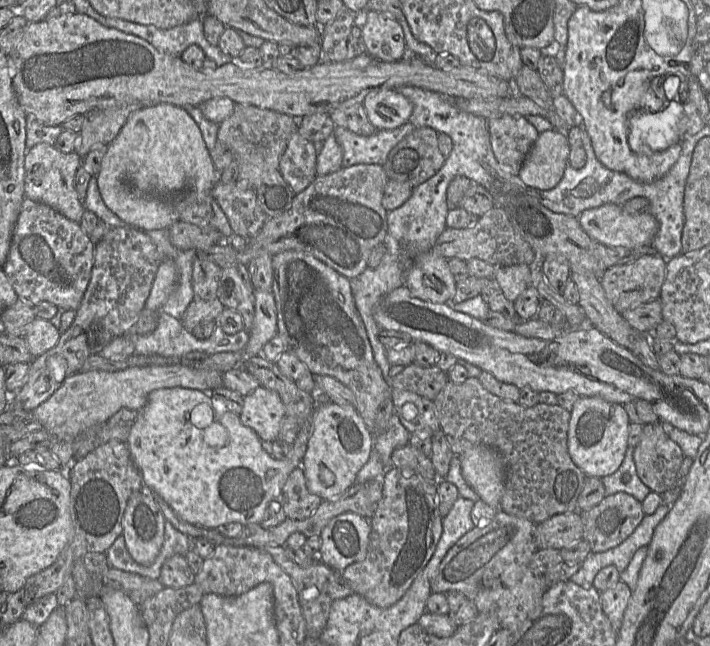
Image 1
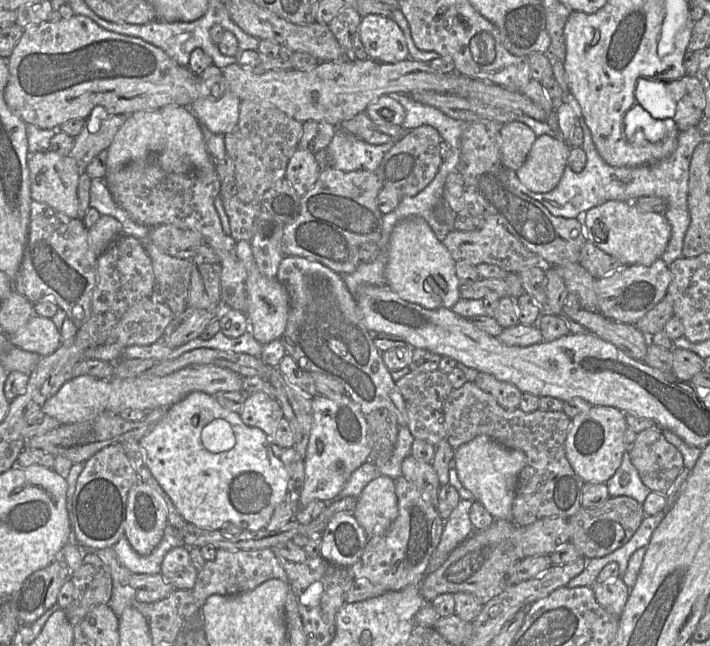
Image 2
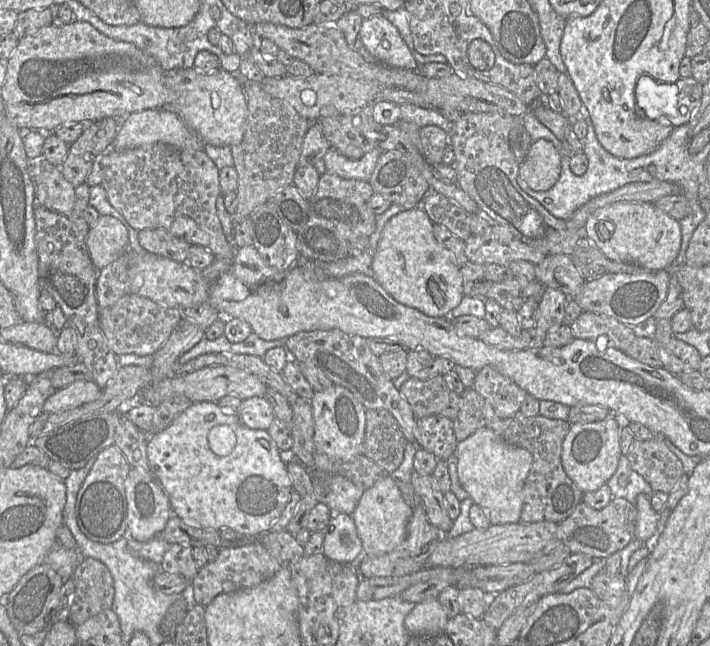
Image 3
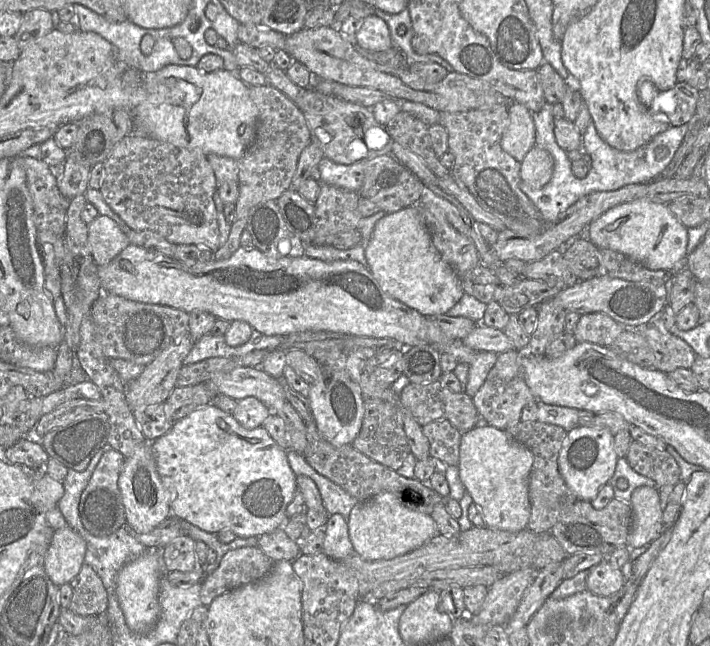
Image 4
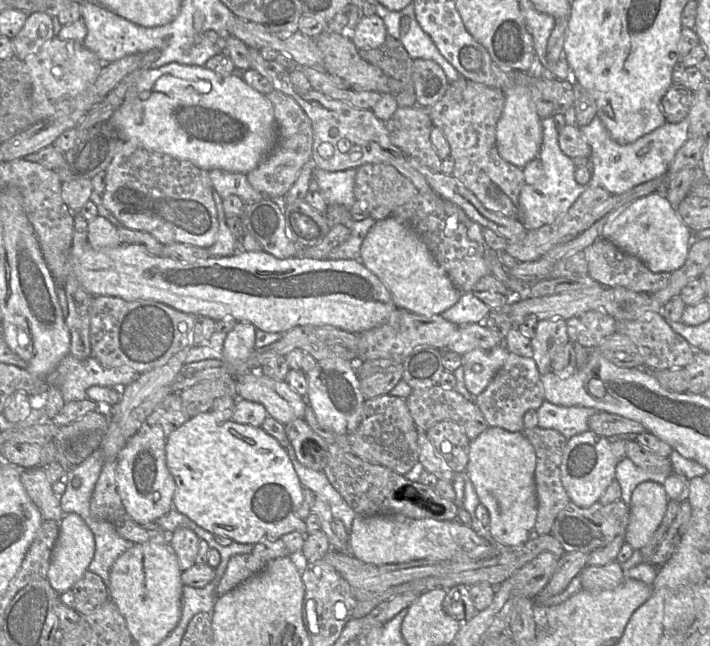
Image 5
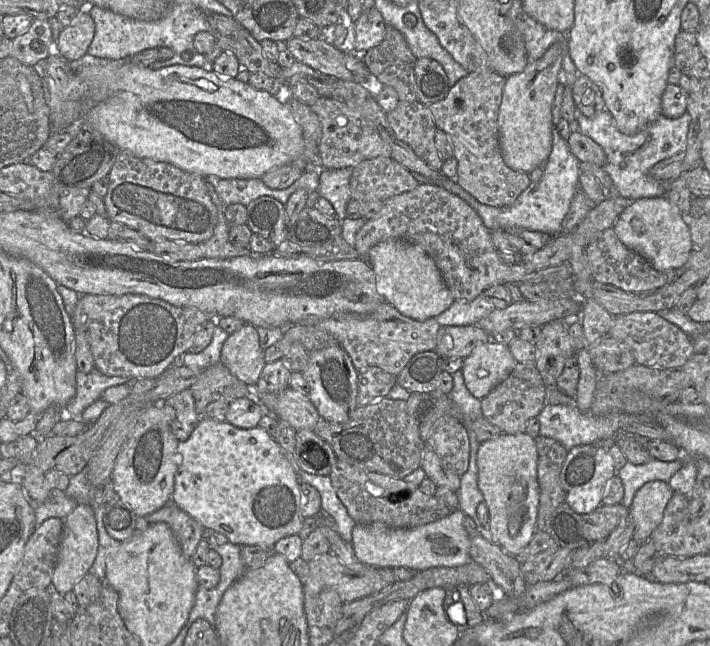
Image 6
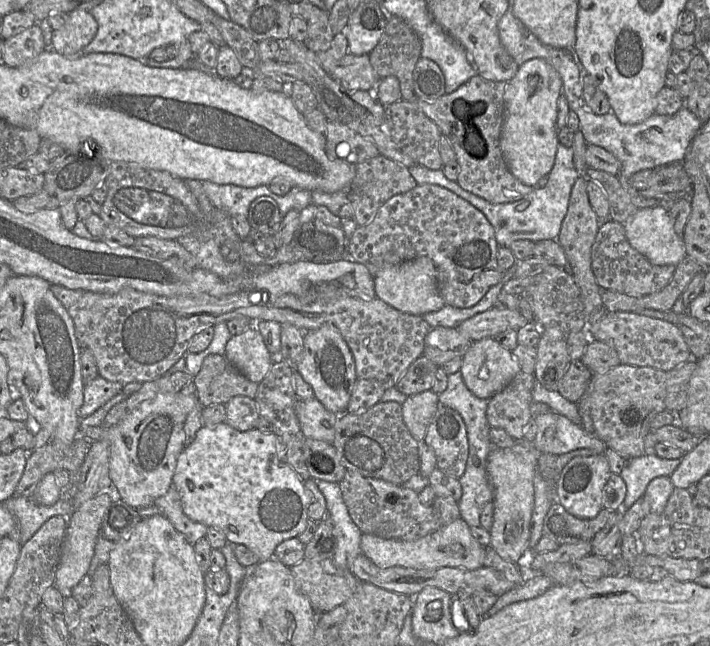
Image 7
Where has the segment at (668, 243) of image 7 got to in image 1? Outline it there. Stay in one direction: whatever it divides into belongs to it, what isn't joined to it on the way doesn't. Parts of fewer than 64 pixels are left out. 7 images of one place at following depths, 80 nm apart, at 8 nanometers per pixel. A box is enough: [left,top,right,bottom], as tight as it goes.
[577,204,659,247]

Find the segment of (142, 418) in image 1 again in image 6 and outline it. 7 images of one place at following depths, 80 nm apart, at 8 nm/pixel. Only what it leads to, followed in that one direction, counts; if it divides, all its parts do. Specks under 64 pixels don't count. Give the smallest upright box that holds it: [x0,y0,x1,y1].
[172,416,301,548]

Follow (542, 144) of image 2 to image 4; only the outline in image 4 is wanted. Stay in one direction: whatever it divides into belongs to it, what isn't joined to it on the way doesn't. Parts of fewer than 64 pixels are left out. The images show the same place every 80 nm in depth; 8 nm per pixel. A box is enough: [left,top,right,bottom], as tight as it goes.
[520,145,553,189]

